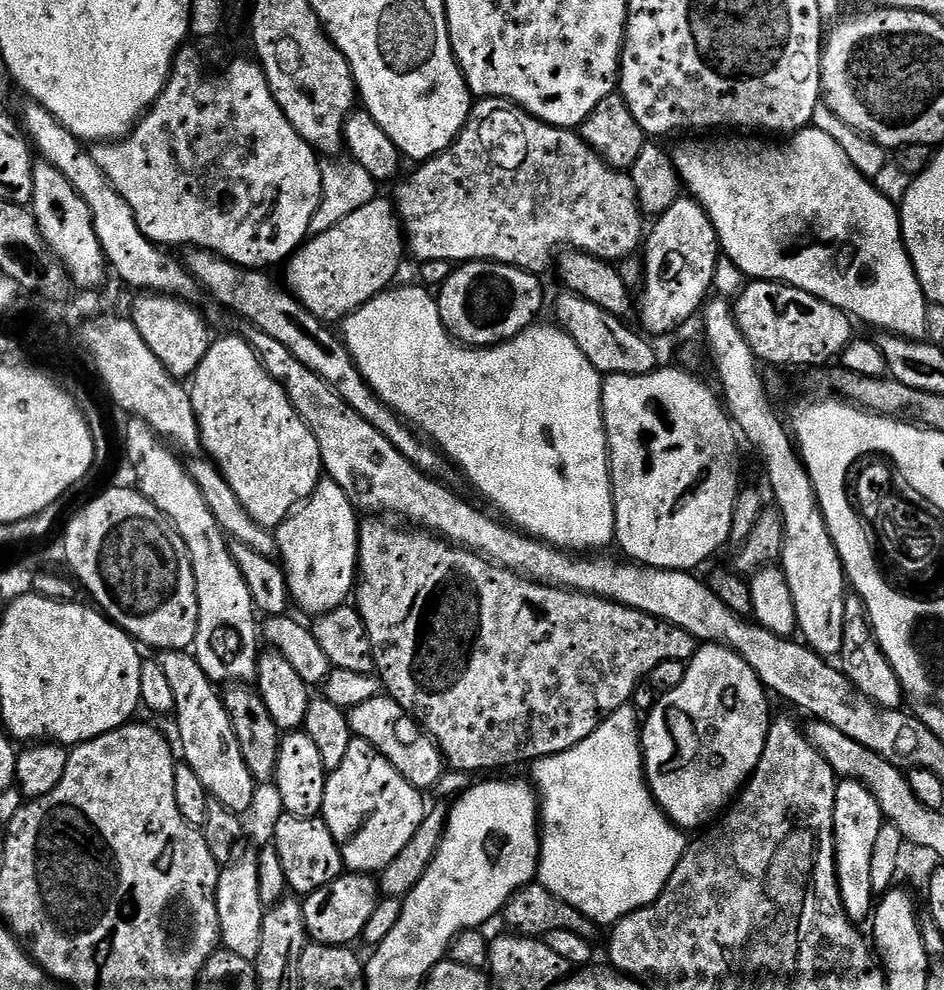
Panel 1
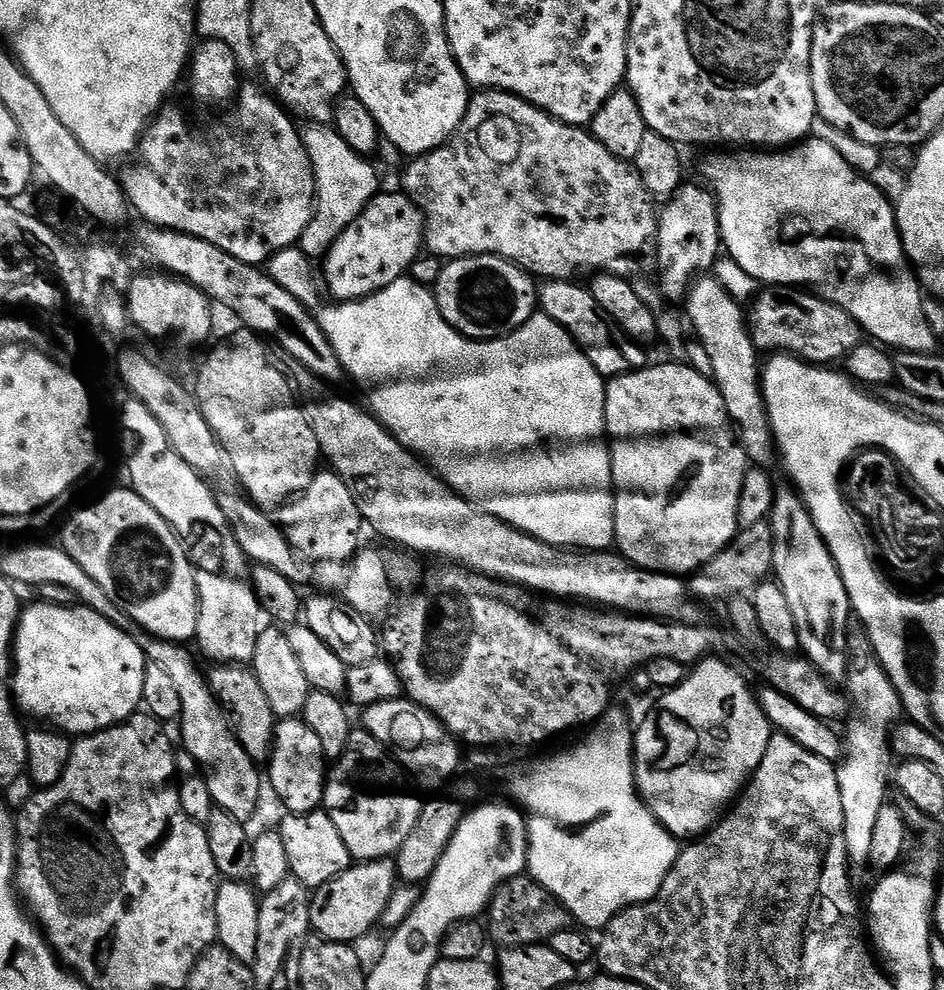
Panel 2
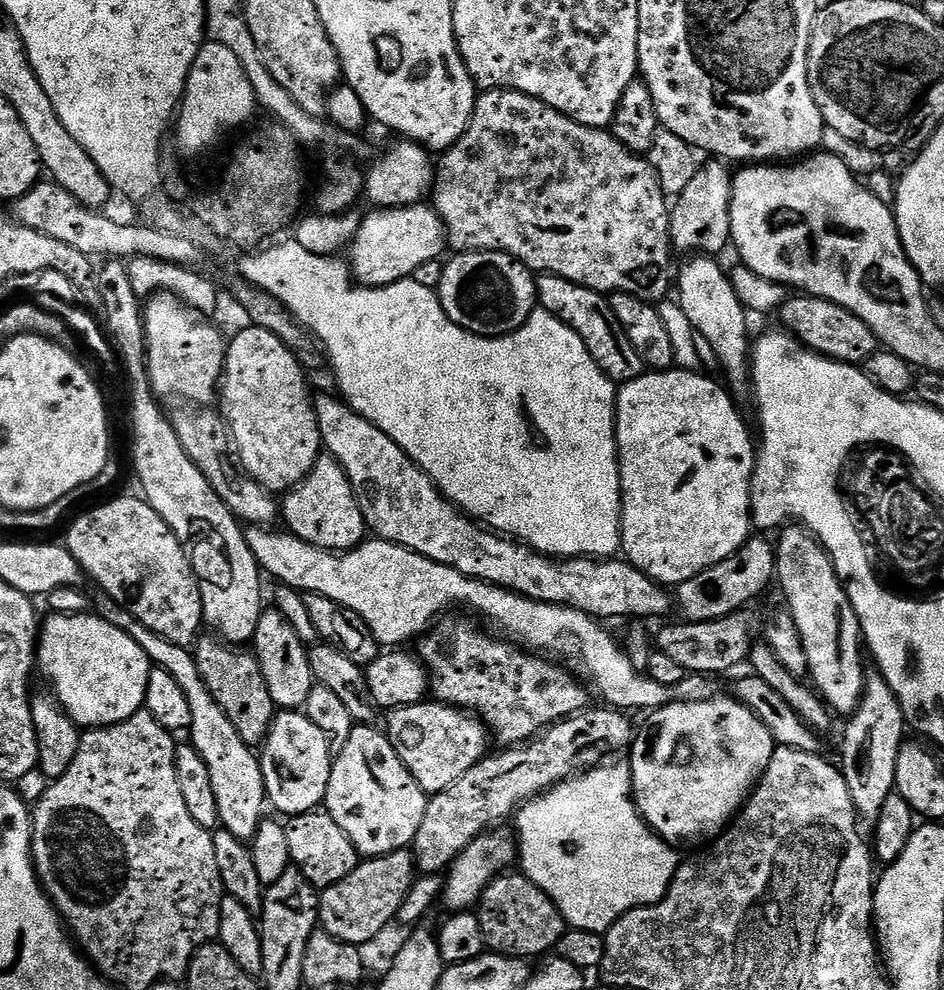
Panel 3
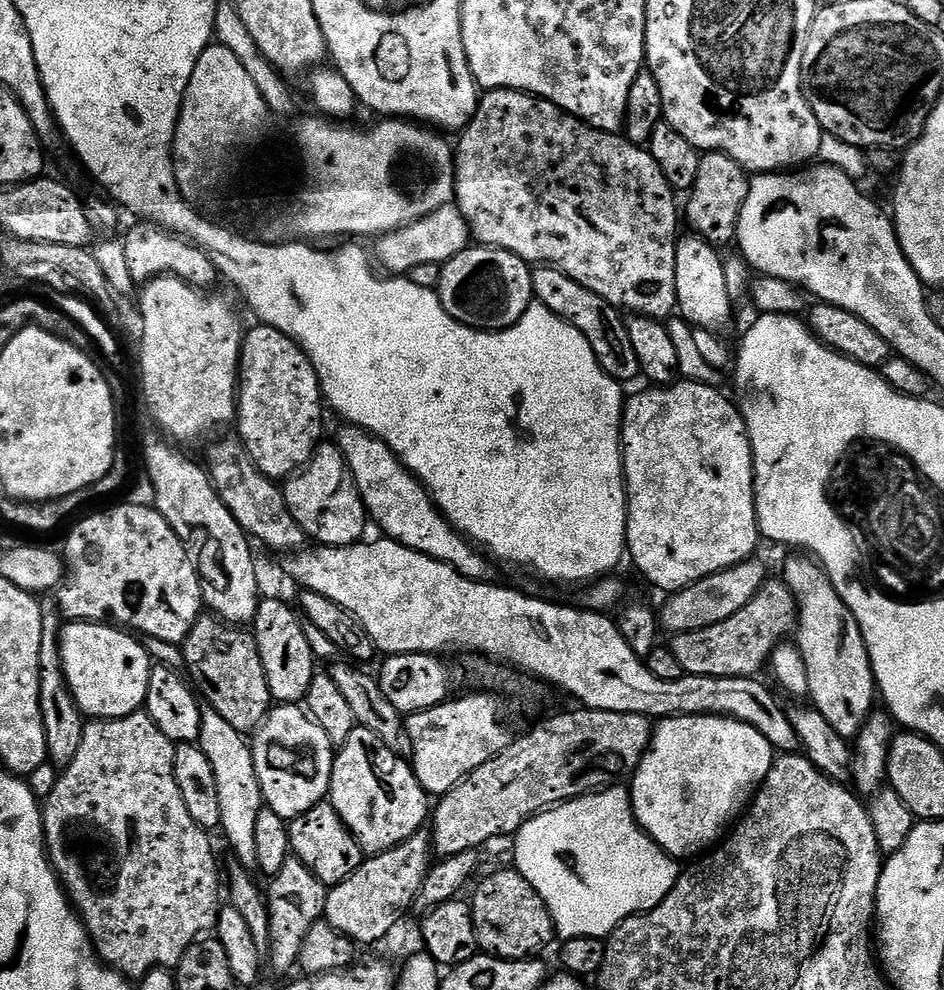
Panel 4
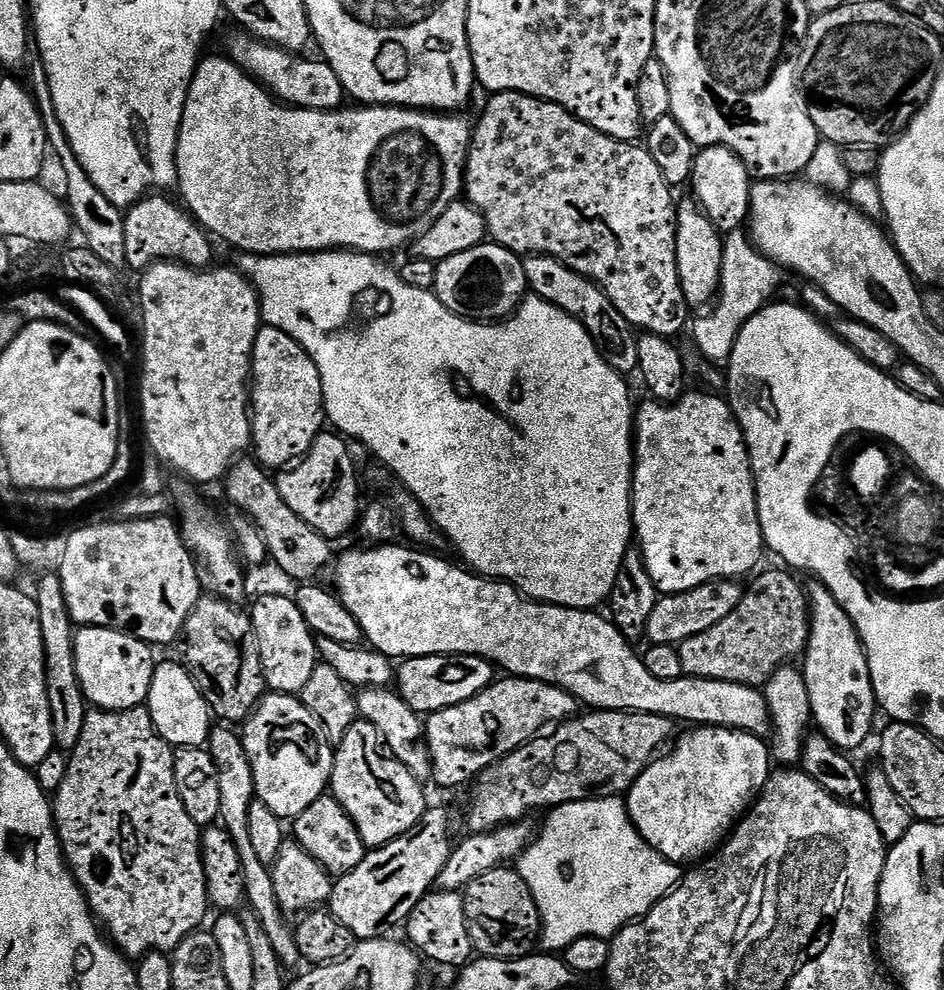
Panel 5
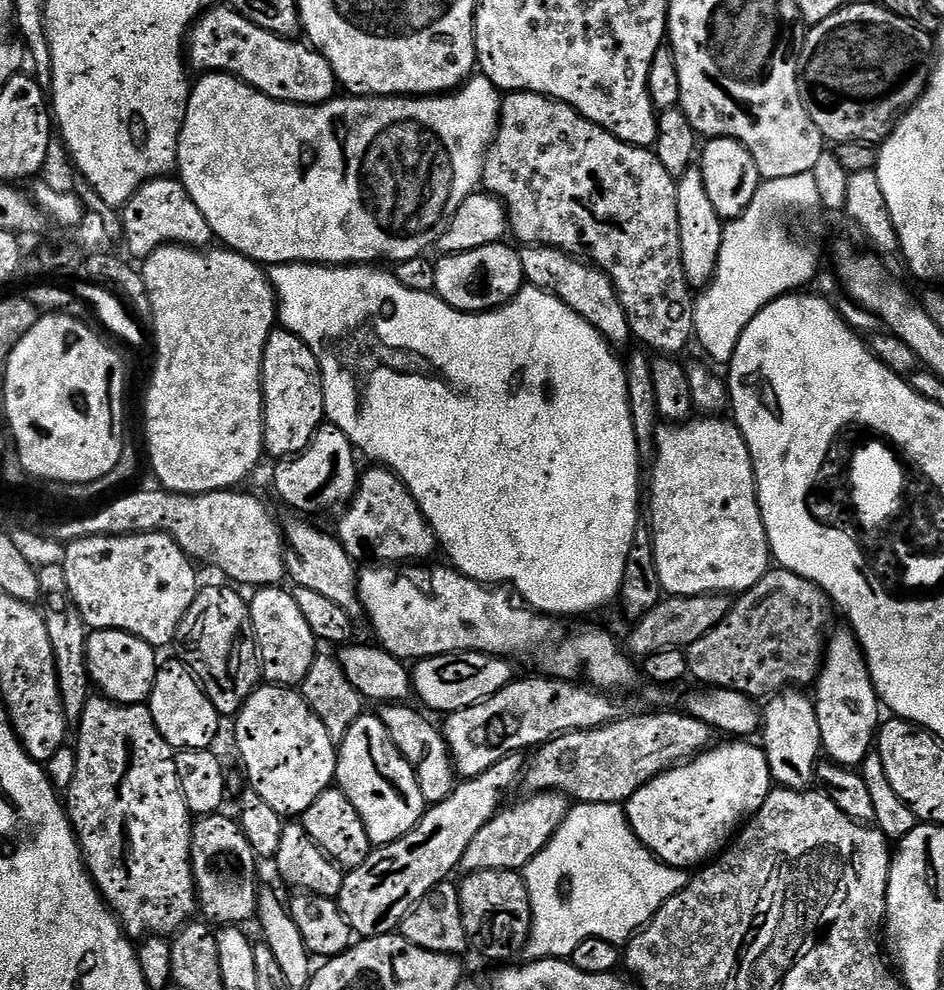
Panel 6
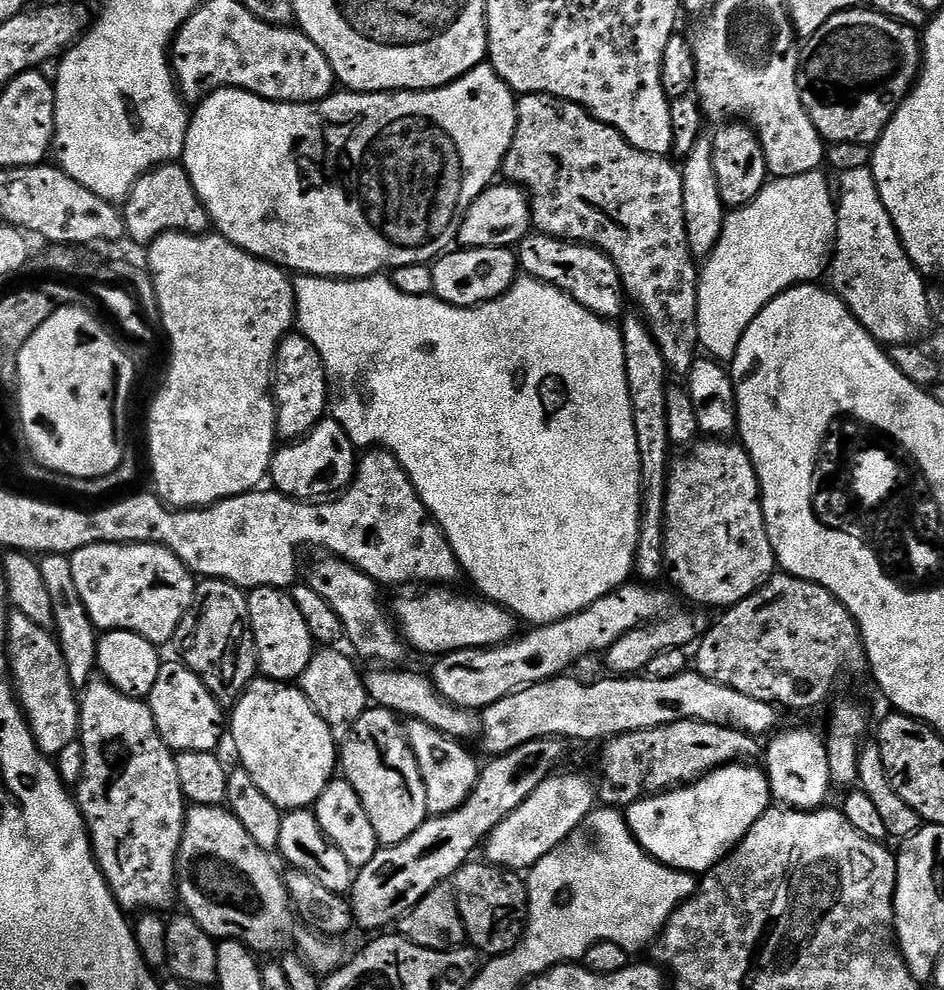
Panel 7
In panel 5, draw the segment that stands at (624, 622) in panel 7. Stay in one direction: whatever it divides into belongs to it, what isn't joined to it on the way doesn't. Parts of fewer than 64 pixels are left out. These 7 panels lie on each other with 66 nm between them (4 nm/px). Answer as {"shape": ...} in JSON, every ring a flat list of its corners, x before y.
{"shape":[[410,656,399,661,394,688,414,711,431,714,482,694,494,682,492,672,494,665,481,656]]}

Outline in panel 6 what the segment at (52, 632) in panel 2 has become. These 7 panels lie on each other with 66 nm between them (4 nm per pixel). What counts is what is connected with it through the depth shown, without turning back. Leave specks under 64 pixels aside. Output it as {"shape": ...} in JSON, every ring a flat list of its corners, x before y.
{"shape":[[96,630,88,637,88,673,92,675,92,683,103,695,115,704,142,704,152,695,154,678,158,667,157,649,147,644,142,638,132,636,128,632]]}

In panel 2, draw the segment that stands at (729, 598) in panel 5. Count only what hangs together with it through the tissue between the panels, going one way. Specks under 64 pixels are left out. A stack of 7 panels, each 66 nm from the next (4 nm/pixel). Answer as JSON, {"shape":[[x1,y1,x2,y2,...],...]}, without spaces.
{"shape":[[761,522,749,528,741,527,737,531,736,539,691,577,691,595,700,602,705,602,704,600,727,602,733,596,751,593,752,589,769,579,773,562,774,534,771,523]]}

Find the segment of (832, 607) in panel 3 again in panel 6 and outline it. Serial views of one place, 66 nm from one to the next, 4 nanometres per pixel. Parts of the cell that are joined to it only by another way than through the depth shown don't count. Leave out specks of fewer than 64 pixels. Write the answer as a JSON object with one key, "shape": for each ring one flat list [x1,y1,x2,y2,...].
{"shape":[[840,628,827,637,824,658,814,681,814,703,822,730,822,752,831,763,859,769,873,751,882,723,882,701,872,685,872,675,864,650,855,632]]}

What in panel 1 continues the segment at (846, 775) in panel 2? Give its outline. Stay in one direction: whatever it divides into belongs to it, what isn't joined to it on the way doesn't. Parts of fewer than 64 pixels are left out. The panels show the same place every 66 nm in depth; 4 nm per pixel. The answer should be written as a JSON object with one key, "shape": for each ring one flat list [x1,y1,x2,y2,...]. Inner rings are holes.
{"shape":[[855,594,845,595,846,618,842,622,842,650,838,657,839,667,848,681,868,700,873,700,879,708,899,709,905,703,902,682,898,682,898,674,894,674,894,666,886,658,872,632,872,623,868,620,868,611,864,603],[841,779,837,783,834,798,836,873,842,906,853,922,867,921,874,911,874,893,870,886,870,861,874,841,878,838,878,830,882,830,885,822,878,802,866,785,846,779]]}

